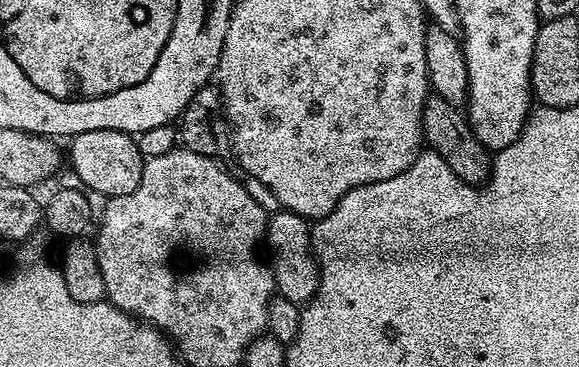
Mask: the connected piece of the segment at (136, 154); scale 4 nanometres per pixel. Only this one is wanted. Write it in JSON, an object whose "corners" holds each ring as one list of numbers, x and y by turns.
{"corners":[[97,128,93,132,81,132,70,139,69,166,75,169,78,185,92,195,103,194,104,199,129,196,137,184,141,184,141,172,145,161,139,151,138,141,125,132,109,128]]}

